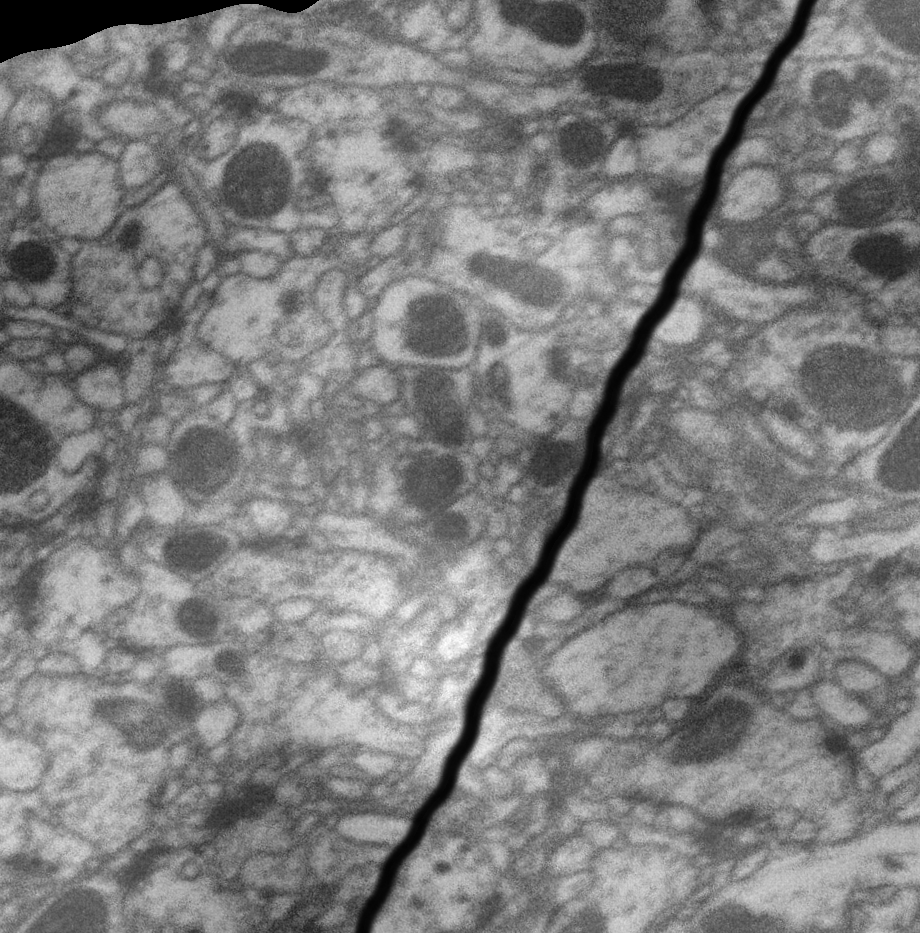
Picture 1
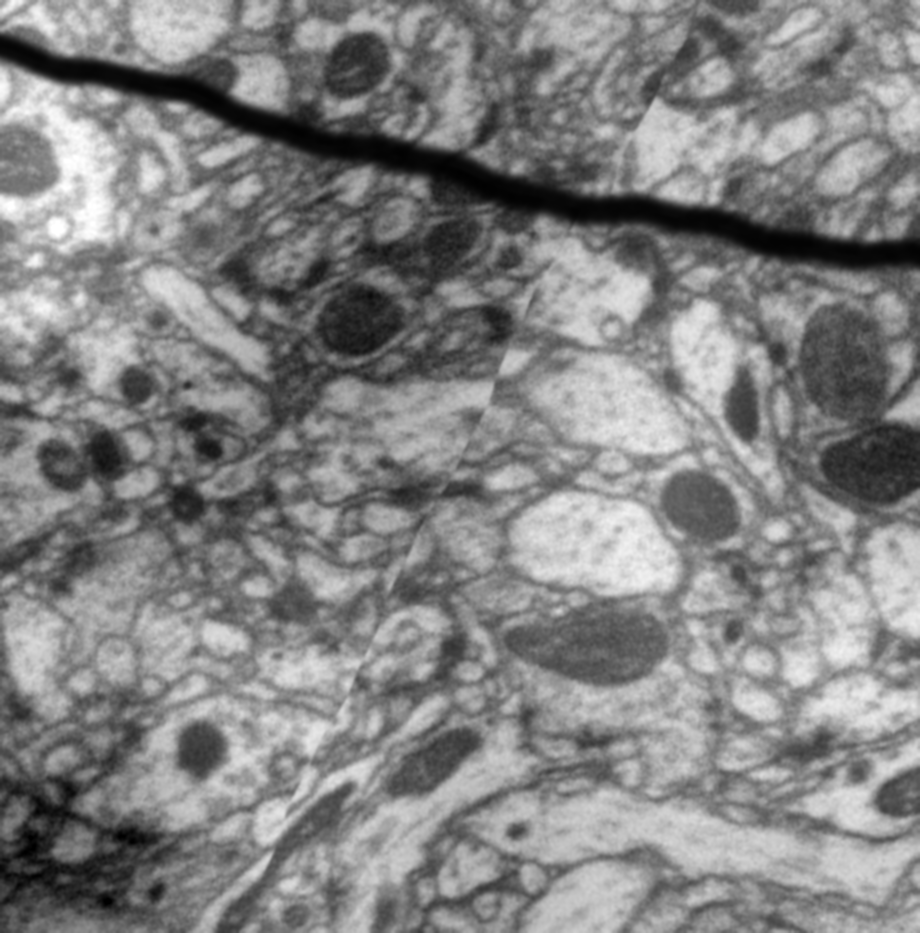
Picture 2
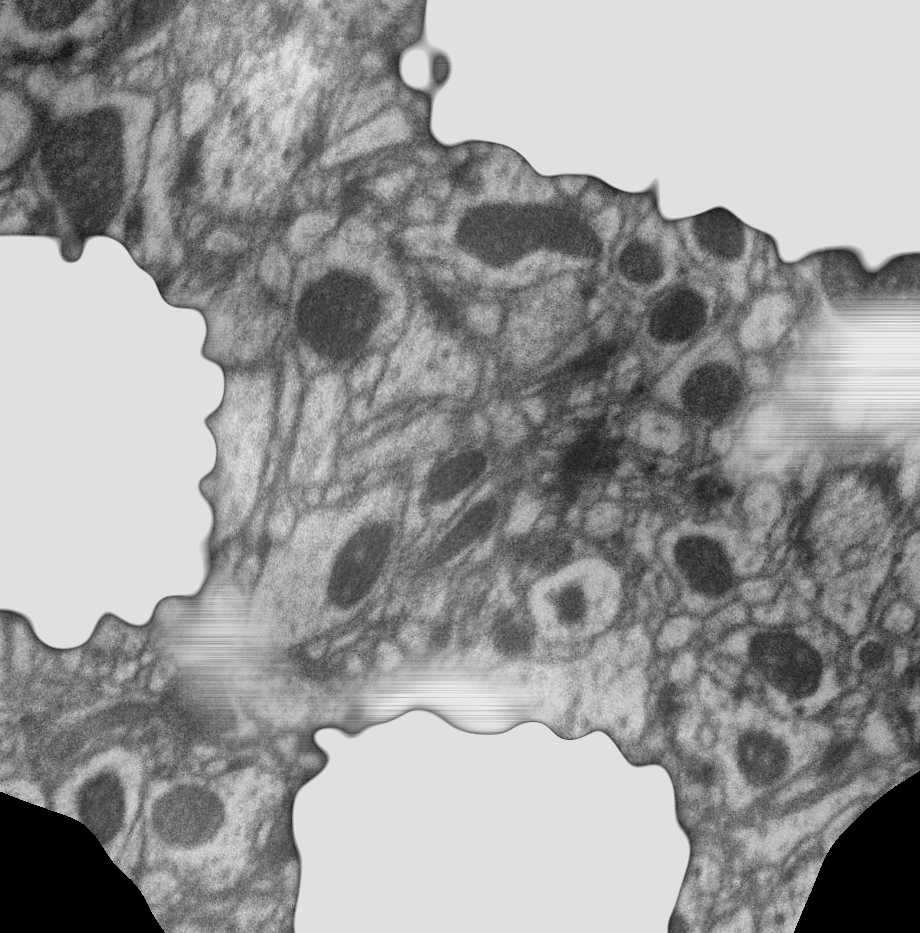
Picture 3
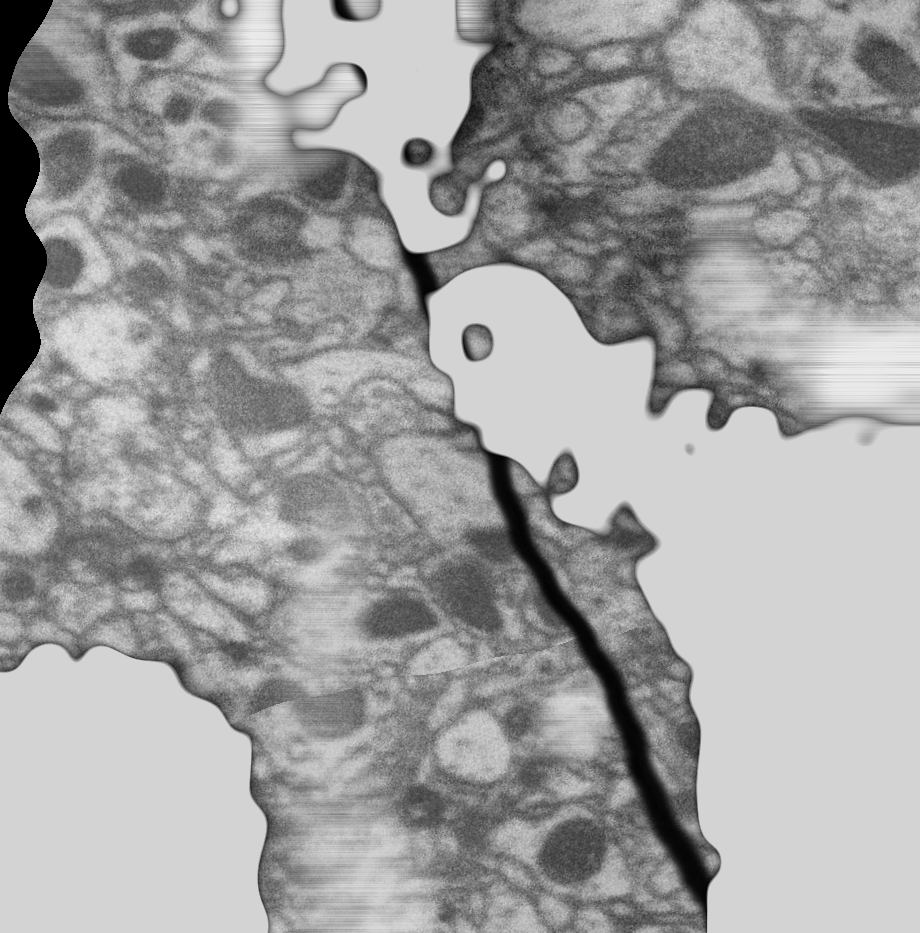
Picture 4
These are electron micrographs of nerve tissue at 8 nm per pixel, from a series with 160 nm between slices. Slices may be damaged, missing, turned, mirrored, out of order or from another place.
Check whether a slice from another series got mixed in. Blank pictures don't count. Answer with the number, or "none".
none

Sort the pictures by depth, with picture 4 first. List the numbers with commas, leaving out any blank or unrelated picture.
4, 3, 1, 2

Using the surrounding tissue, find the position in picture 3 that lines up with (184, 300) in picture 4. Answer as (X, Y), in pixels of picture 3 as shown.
(92, 723)

